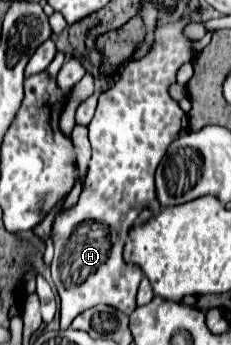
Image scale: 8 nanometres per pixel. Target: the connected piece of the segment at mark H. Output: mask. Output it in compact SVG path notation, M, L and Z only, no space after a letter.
M180 19L176 23L164 25L156 29L156 43L150 53L138 61L132 61L122 71L118 83L100 95L94 119L90 121L90 143L92 143L92 159L88 185L82 191L74 209L58 215L54 223L54 259L52 259L52 281L60 295L60 329L68 329L76 315L84 313L94 305L112 305L122 313L130 315L136 309L136 289L140 285L142 273L136 265L124 263L122 249L128 235L128 229L136 221L142 207L158 209L156 189L154 189L154 171L164 157L168 145L180 135L188 131L188 117L180 109L180 105L168 95L168 85L176 81L176 71L182 63L192 61L190 39L182 35L188 19Z

